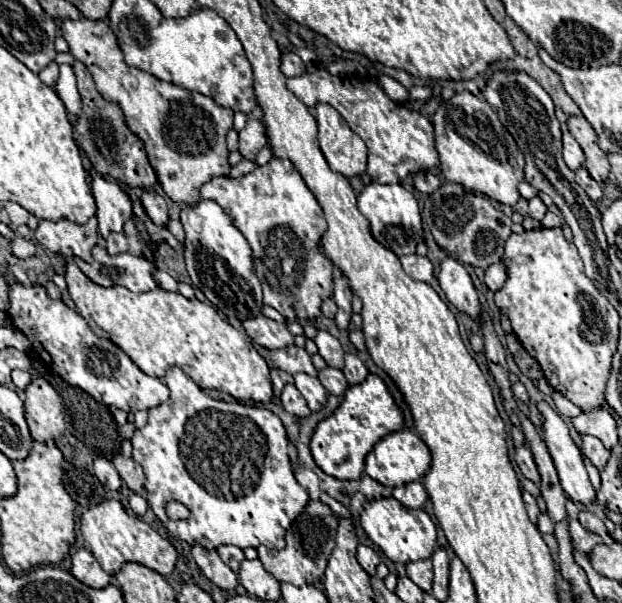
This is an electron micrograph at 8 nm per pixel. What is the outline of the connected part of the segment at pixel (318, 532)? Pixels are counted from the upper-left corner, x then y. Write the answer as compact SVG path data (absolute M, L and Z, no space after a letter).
M309 501L309 505L297 515L291 529L287 531L285 549L283 551L273 551L273 549L267 549L265 545L261 545L261 547L257 547L259 559L265 565L265 569L281 583L287 581L287 583L293 583L297 587L317 583L323 577L329 555L335 547L337 527L339 527L339 517L327 505L313 505Z

